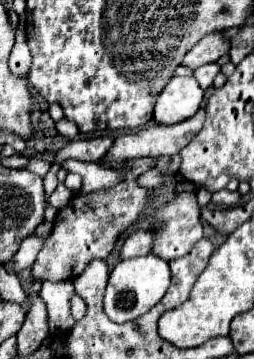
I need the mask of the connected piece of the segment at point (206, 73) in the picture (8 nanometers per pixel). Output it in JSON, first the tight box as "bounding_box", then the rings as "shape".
{"bounding_box":[193,64,219,90],"shape":[[[205,64],[205,66],[201,66],[201,68],[197,68],[197,70],[193,72],[195,80],[199,82],[199,86],[201,86],[203,90],[213,84],[213,78],[215,78],[217,74],[219,74],[219,66],[217,66],[217,64]]]}

